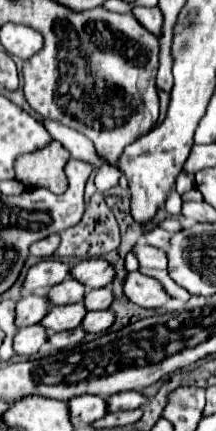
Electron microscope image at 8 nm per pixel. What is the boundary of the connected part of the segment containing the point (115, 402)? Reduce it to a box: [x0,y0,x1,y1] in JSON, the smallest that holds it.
[107,392,147,412]

